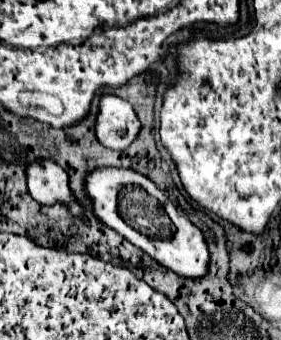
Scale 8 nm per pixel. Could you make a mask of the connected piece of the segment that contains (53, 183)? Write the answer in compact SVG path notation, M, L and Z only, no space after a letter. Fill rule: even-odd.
M37 159L29 163L25 169L27 175L27 187L31 197L41 205L55 205L63 203L69 207L73 215L81 215L83 209L75 201L71 189L69 189L69 177L67 173L51 159Z

